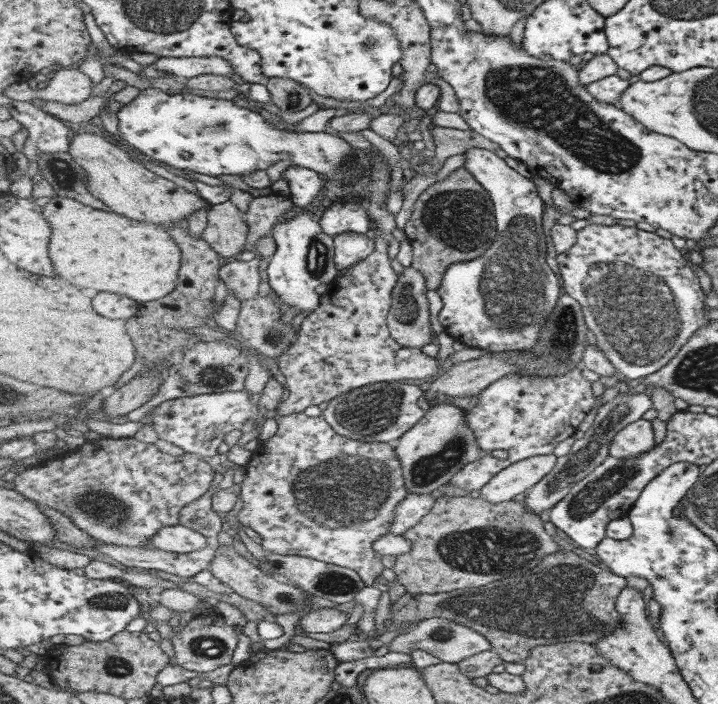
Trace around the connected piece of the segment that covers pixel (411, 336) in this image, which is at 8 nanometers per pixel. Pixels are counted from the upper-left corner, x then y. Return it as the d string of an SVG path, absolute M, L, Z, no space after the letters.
M409 266L400 274L398 283L393 290L393 306L388 317L388 324L393 338L403 346L422 348L436 340L428 291L428 279L420 270Z

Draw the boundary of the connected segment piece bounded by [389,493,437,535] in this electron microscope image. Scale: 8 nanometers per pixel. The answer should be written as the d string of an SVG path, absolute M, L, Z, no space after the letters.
M410 493L401 505L397 506L395 517L397 520L391 524L391 533L403 535L411 526L419 524L435 506L437 498L433 498L430 493L415 494Z

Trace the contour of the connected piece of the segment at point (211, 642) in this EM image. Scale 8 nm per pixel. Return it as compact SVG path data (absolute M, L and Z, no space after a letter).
M214 614L205 618L191 619L185 628L175 636L173 644L176 664L201 676L221 666L234 664L234 654L240 644L240 635L237 634L233 625L225 621L225 617L221 614Z

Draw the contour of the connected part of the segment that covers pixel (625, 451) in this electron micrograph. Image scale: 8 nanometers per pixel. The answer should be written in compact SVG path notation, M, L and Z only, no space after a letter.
M641 419L628 424L615 435L611 442L610 455L620 460L638 458L648 454L655 446L653 422Z

